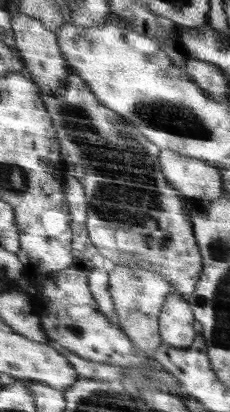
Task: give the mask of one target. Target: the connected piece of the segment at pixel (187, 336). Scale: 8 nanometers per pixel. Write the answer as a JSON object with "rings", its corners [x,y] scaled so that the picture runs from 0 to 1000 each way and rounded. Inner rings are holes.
{"rings":[[[739,714],[696,765],[696,806],[722,833],[787,847],[826,845],[861,820],[843,799],[857,769],[813,718]]]}

